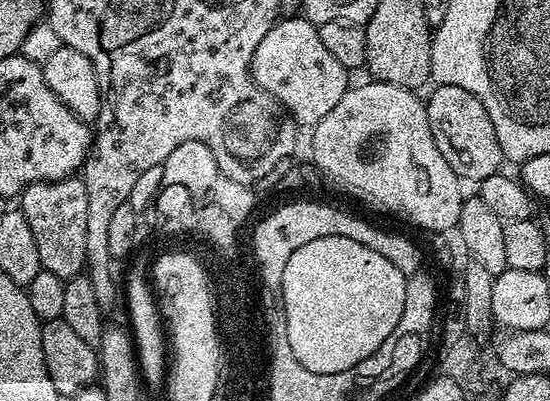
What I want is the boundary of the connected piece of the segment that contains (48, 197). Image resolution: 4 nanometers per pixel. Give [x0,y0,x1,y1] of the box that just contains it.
[17,175,89,279]

